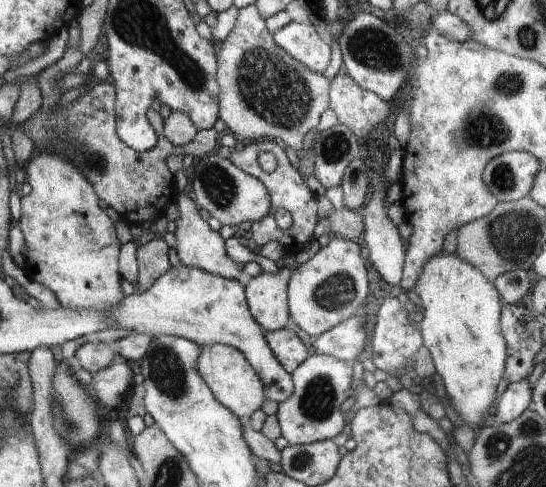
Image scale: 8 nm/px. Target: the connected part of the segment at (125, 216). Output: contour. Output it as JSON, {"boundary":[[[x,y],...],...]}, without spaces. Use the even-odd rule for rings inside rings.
{"boundary":[[[72,19],[68,25],[69,42],[64,57],[48,67],[39,78],[40,109],[30,113],[26,121],[19,124],[19,128],[32,139],[36,153],[54,153],[70,161],[80,175],[92,185],[99,200],[105,201],[108,207],[120,214],[121,220],[130,226],[142,225],[146,221],[164,217],[163,210],[166,203],[173,201],[176,188],[174,174],[166,164],[166,157],[171,155],[190,155],[196,160],[213,153],[219,146],[218,133],[214,129],[198,130],[191,143],[181,147],[174,146],[163,135],[163,118],[157,111],[149,112],[149,123],[154,129],[157,143],[146,152],[136,152],[125,145],[118,137],[115,129],[115,88],[111,82],[99,84],[95,90],[74,99],[70,105],[62,105],[64,93],[58,89],[56,81],[60,73],[72,73],[79,62],[86,57],[82,55],[79,43],[81,29],[78,21]]]}

